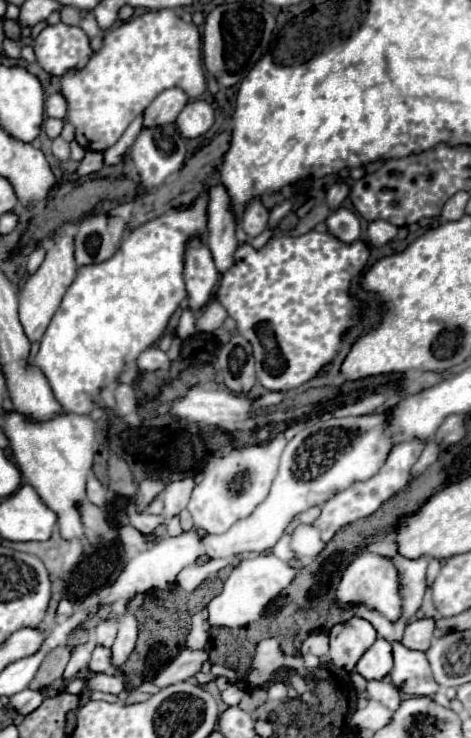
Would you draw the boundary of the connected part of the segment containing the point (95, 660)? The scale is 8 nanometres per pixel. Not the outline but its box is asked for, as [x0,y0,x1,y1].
[88,646,117,675]

